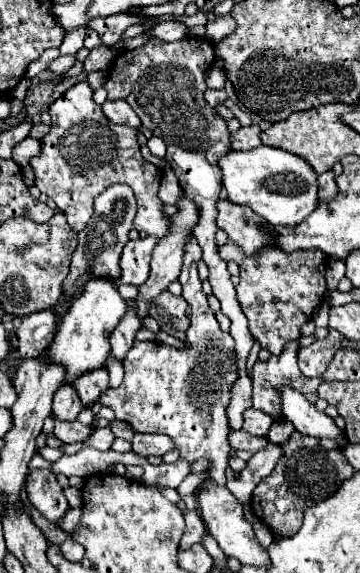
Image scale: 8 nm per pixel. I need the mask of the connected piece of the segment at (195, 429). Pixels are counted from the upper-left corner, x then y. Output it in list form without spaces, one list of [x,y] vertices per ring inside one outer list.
[[[197,239],[185,245],[185,261],[179,275],[183,285],[183,299],[191,305],[191,325],[187,329],[187,345],[175,349],[159,341],[135,341],[125,355],[125,379],[117,389],[105,391],[99,401],[115,411],[119,421],[131,425],[135,433],[169,435],[187,461],[201,457],[211,459],[207,481],[225,485],[225,469],[229,457],[229,423],[225,409],[231,399],[231,387],[237,381],[237,355],[233,355],[233,337],[221,331],[219,321],[209,309],[207,297],[201,291],[197,263],[201,261],[201,247]]]

